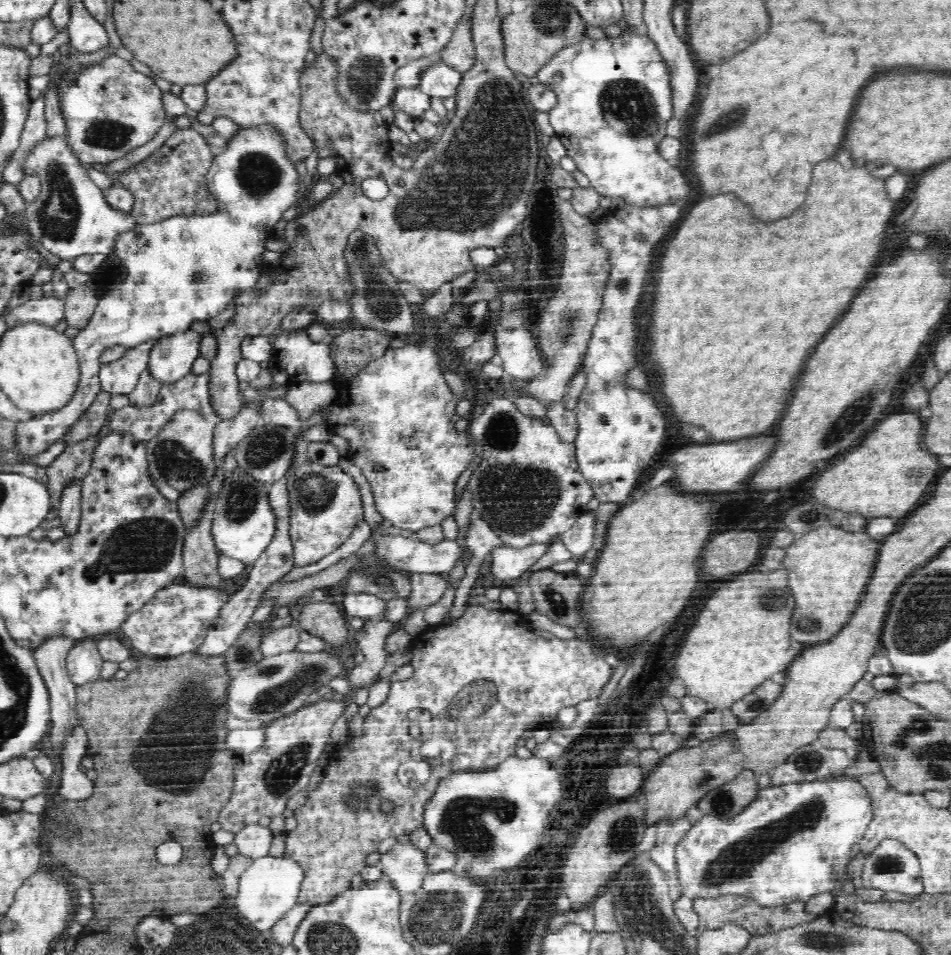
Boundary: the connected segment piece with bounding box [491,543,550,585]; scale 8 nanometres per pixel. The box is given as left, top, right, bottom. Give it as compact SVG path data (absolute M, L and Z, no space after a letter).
M536 543L522 548L494 548L491 550L491 572L505 585L512 584L538 560L542 558L550 543Z

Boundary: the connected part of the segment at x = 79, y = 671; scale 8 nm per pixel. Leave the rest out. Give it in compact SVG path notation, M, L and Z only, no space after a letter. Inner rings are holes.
M96 636L76 641L68 653L66 669L74 685L80 686L100 679L105 662L98 649L100 639L101 636Z

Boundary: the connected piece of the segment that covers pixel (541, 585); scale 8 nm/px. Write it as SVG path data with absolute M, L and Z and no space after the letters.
M542 569L531 573L528 584L538 613L572 629L582 622L579 598L585 588L577 575Z

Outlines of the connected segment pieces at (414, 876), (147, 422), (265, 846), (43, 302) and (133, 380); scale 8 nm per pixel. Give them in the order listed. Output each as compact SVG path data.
M411 841L396 843L387 853L381 854L377 867L392 881L396 890L408 894L416 892L429 873L426 851Z
M209 371L202 374L186 374L184 378L176 380L176 382L168 382L162 385L159 392L159 398L146 408L136 408L135 406L127 405L119 410L113 410L108 415L108 433L116 432L131 432L137 440L148 442L156 438L156 434L172 417L181 410L191 410L200 413L203 417L210 420L217 418L214 409L211 405L211 398L209 393Z
M257 822L235 833L234 842L238 847L237 852L246 858L256 859L268 854L270 842L274 834L267 827L262 827Z
M43 296L38 299L28 300L21 306L6 311L4 317L8 329L26 323L42 323L54 327L65 316L64 299L54 296Z
M156 339L146 340L123 352L110 367L99 369L98 377L103 390L114 395L129 395L134 390L141 374L148 369L149 354L156 344Z

